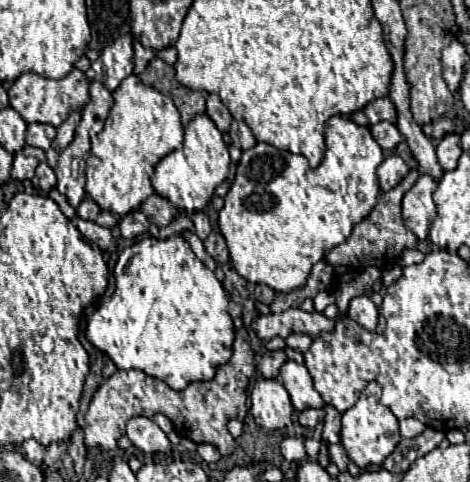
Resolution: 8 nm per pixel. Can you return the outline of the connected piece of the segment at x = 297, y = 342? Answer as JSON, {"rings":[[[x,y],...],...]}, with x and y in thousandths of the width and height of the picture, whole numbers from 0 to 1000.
{"rings":[[[623,691],[611,699],[611,720],[628,724],[628,728],[653,728],[653,720],[662,720],[666,703],[657,695],[645,695],[645,691]]]}

